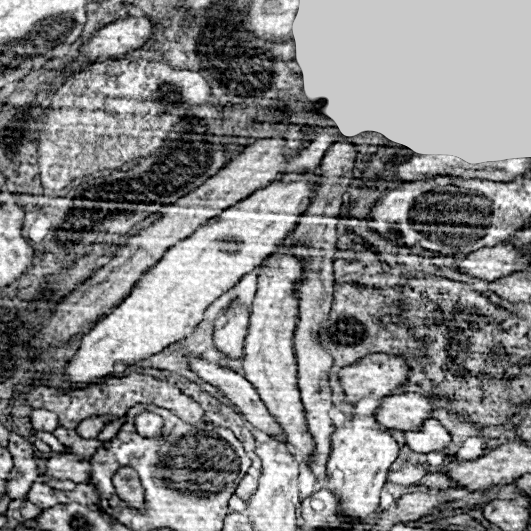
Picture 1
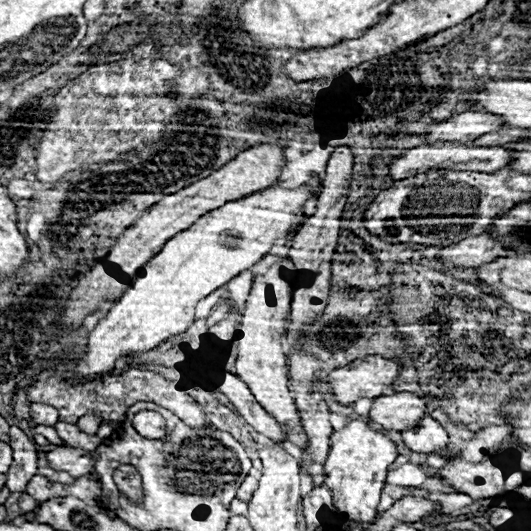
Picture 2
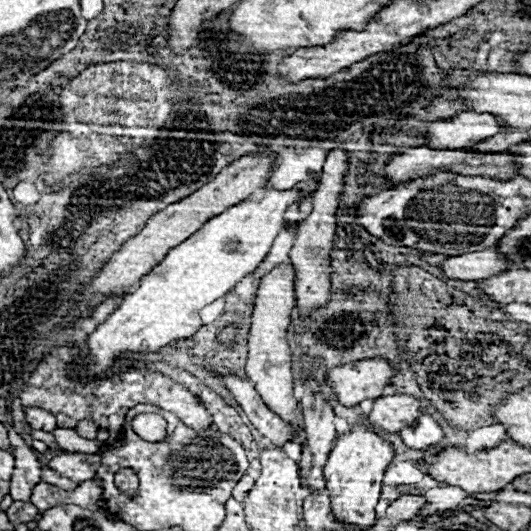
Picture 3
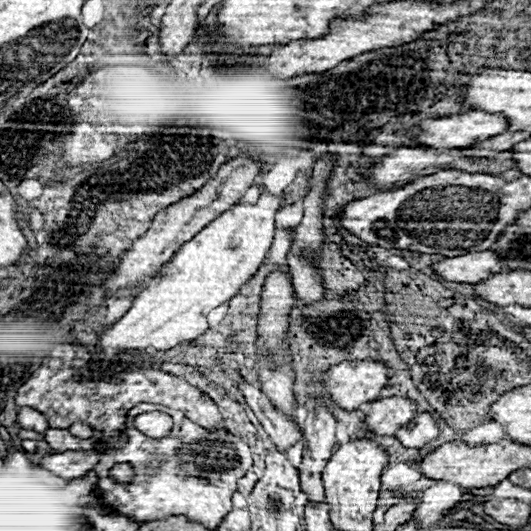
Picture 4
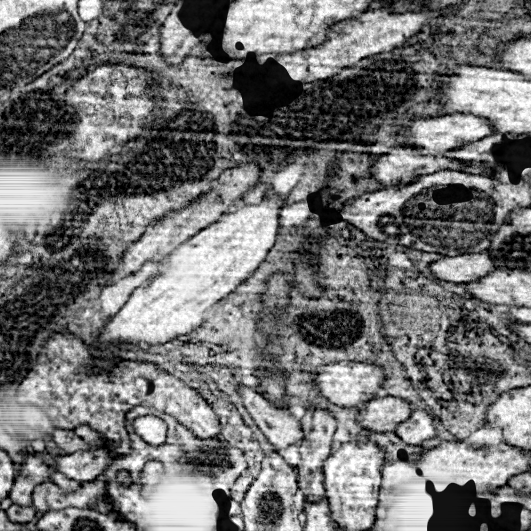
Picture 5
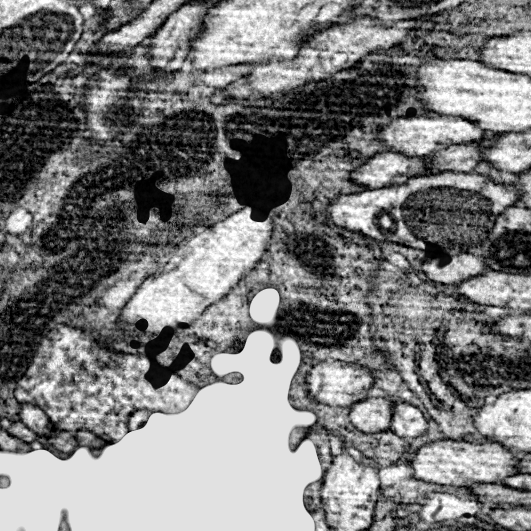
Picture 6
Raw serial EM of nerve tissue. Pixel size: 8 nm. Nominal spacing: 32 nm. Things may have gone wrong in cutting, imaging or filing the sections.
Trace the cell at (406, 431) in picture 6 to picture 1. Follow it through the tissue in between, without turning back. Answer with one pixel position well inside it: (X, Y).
(433, 437)

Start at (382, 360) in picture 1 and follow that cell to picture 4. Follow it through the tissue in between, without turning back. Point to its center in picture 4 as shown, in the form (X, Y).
(350, 385)

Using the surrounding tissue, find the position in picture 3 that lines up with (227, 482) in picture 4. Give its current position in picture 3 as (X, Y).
(220, 489)

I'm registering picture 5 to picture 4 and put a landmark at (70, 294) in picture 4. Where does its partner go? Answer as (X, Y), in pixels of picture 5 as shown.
(63, 292)

